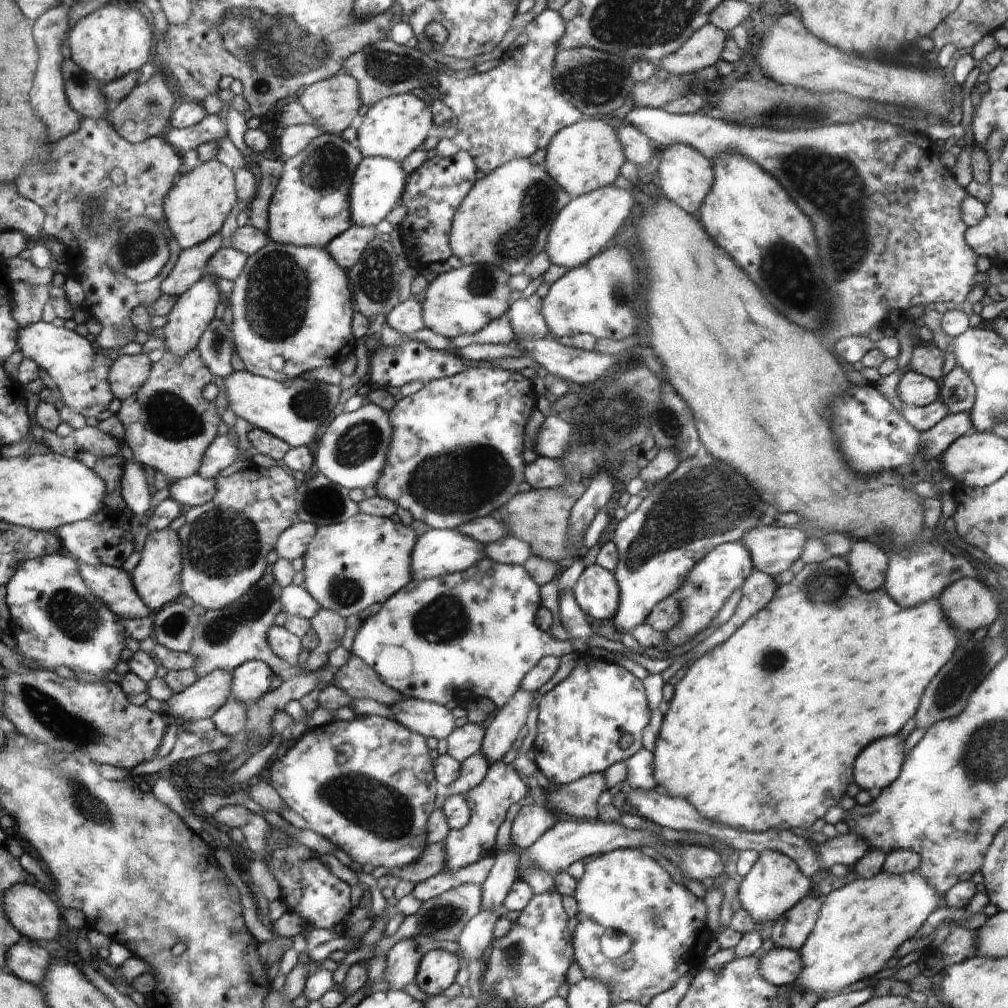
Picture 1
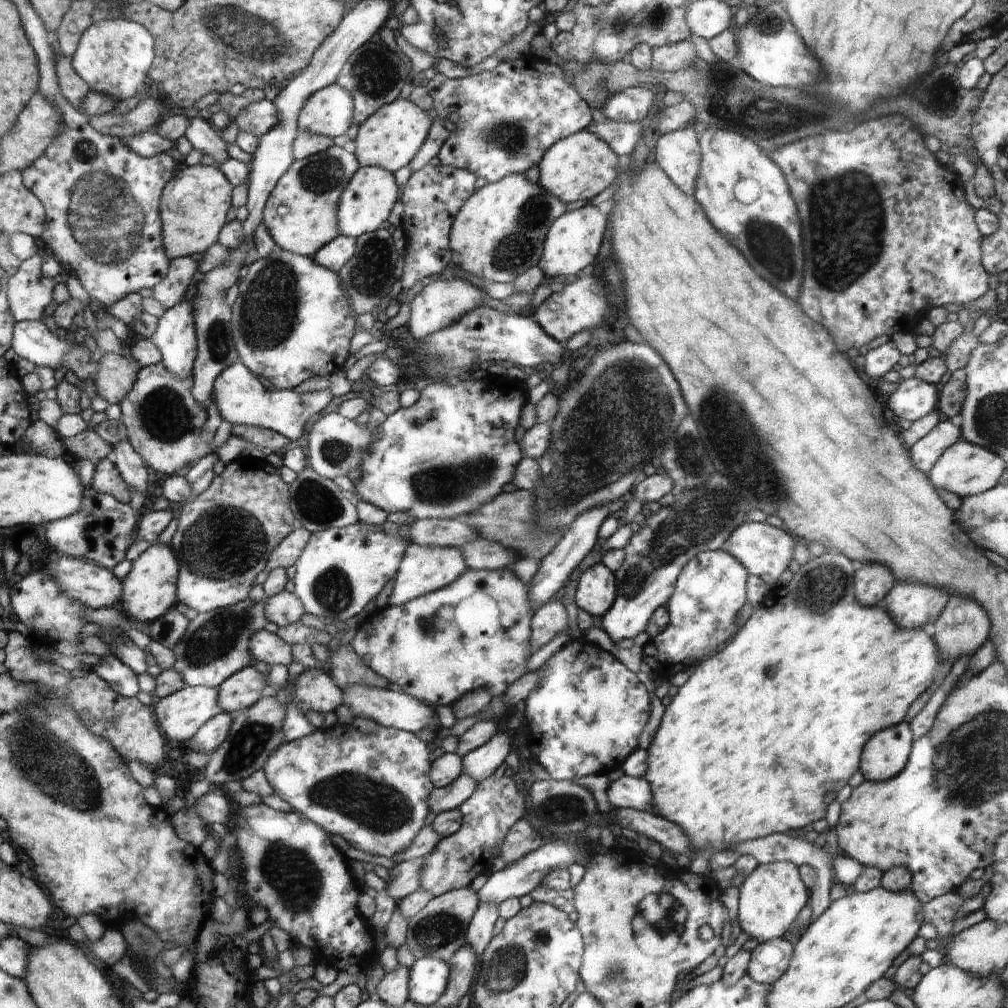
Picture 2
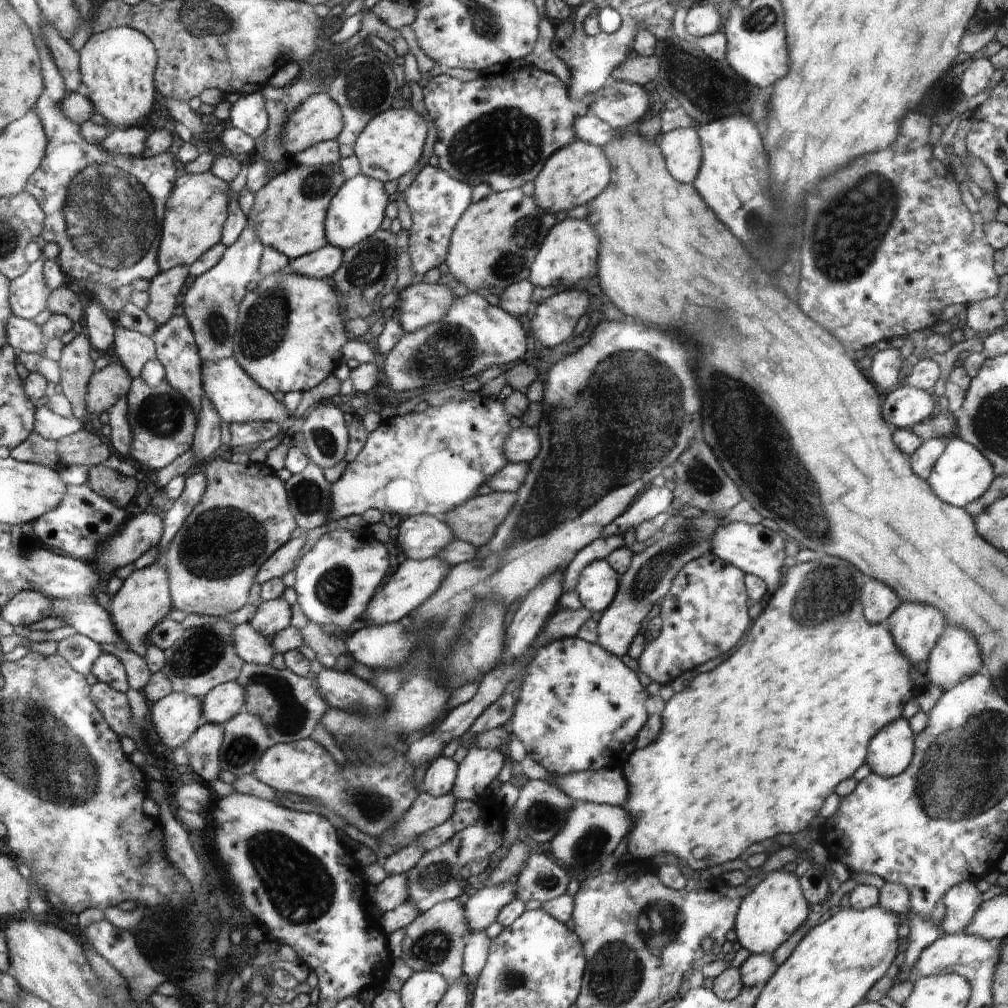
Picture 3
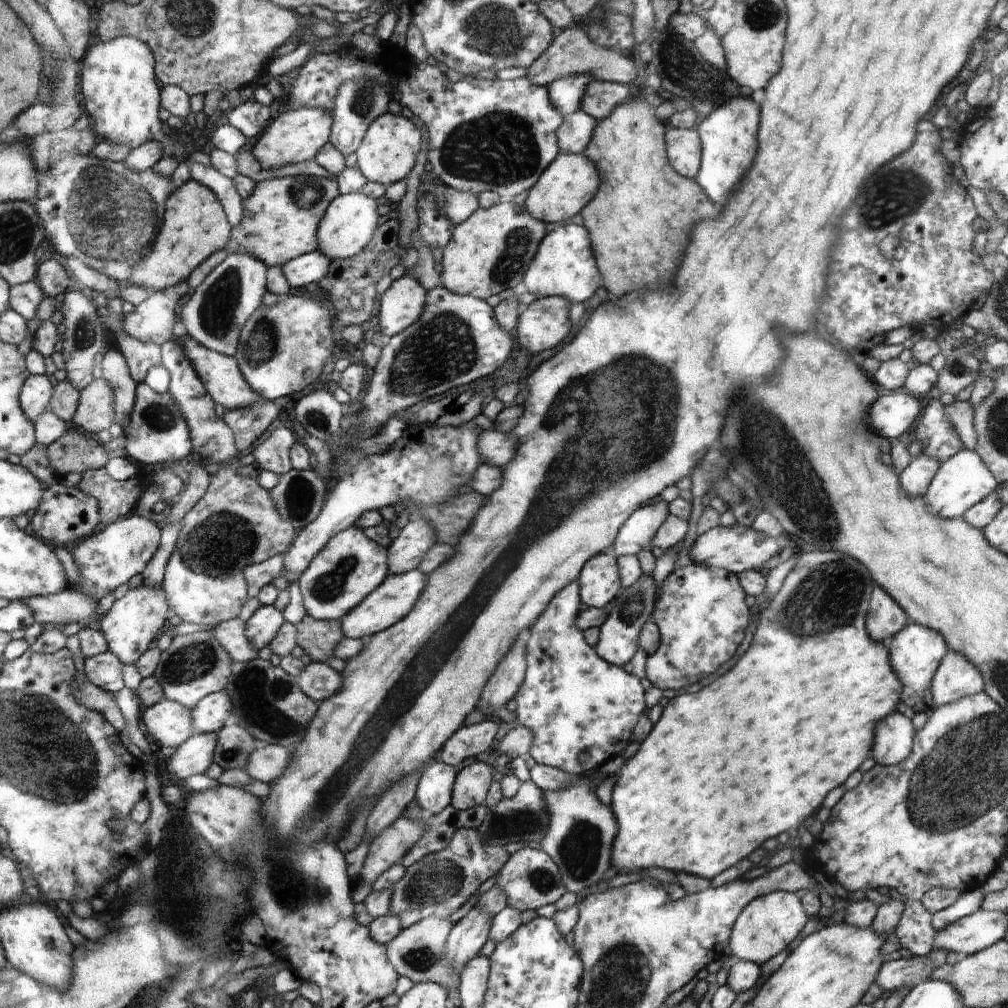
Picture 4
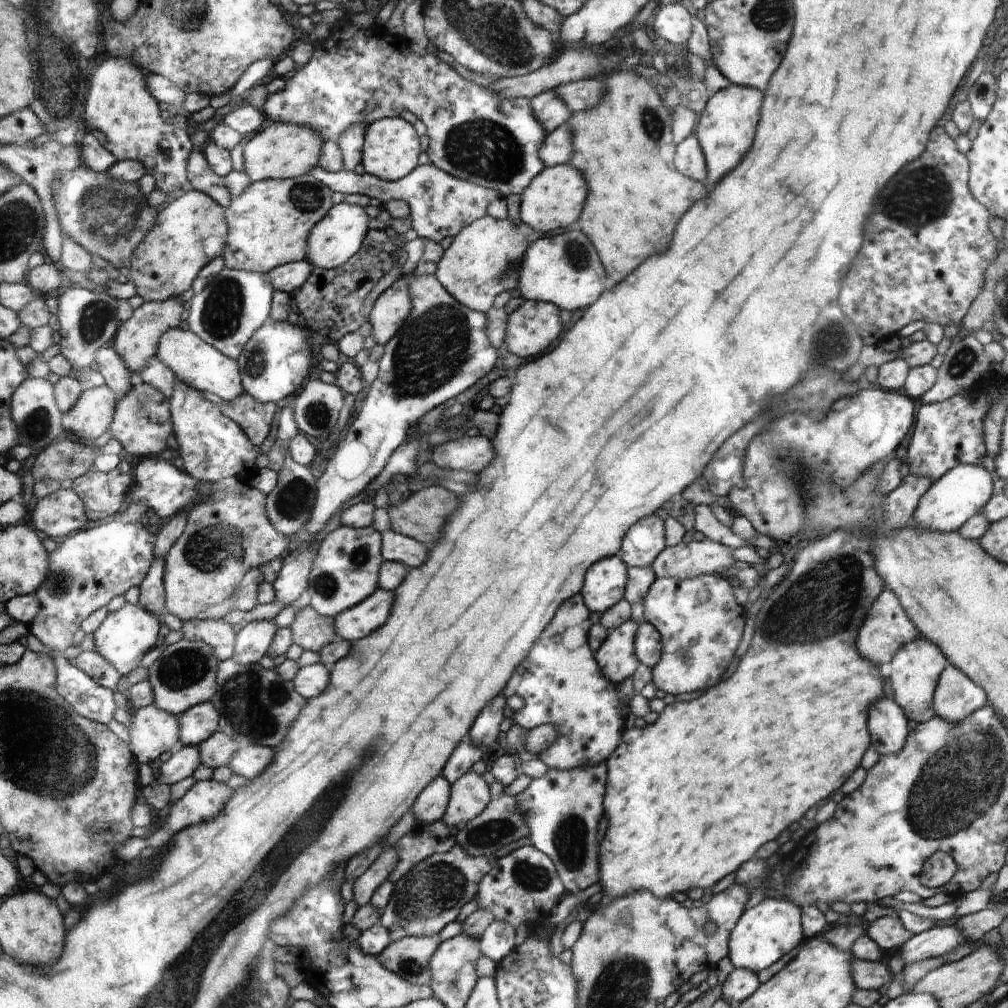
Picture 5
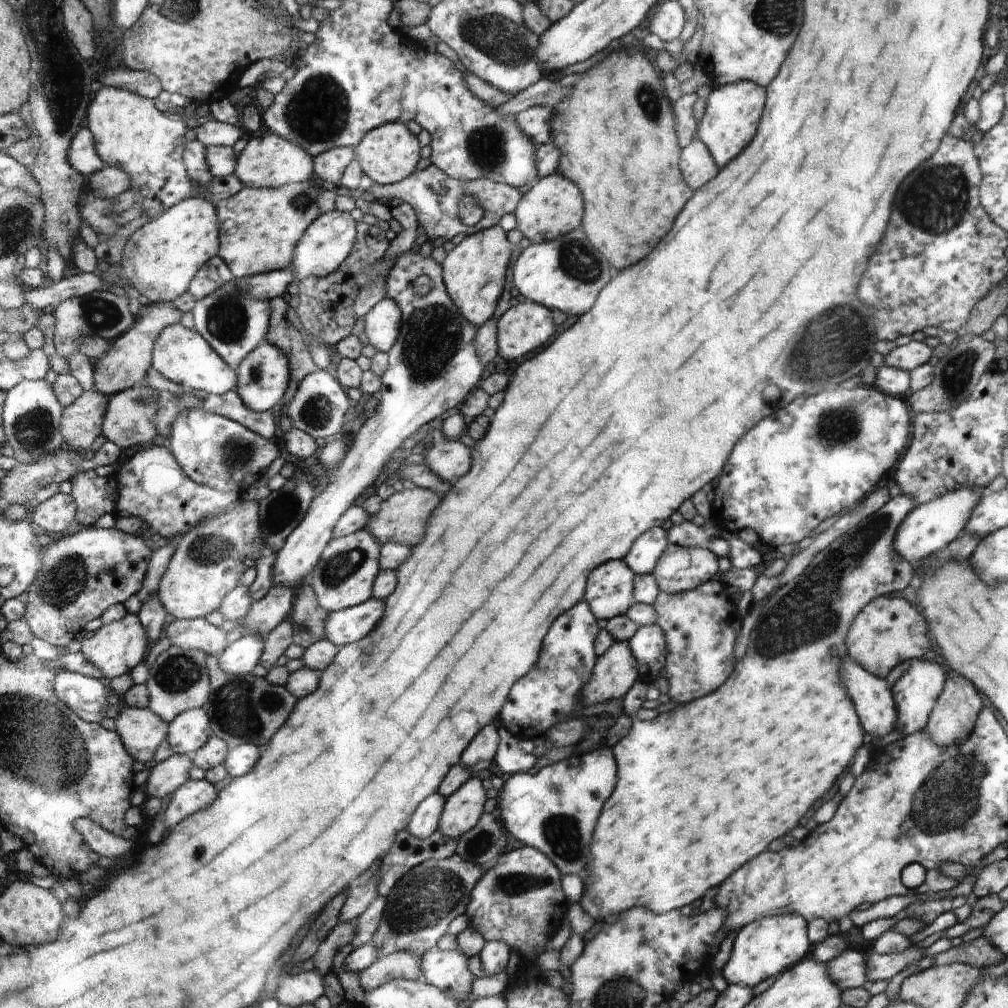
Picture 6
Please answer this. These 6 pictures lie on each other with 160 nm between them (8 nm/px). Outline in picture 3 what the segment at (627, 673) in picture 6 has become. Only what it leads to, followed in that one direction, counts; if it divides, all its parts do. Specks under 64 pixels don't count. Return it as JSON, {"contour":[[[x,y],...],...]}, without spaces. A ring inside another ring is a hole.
{"contour":[[[706,513],[704,518],[693,518],[692,522],[684,528],[684,532],[677,535],[677,539],[660,548],[661,540],[654,544],[652,550],[644,549],[634,551],[629,569],[620,576],[620,590],[617,591],[612,604],[597,616],[597,643],[610,654],[618,658],[624,656],[640,630],[642,620],[648,616],[650,608],[669,592],[672,582],[678,572],[688,561],[698,558],[712,550],[712,538],[718,528],[724,525],[725,517],[718,517]],[[660,548],[660,550],[658,550]]]}

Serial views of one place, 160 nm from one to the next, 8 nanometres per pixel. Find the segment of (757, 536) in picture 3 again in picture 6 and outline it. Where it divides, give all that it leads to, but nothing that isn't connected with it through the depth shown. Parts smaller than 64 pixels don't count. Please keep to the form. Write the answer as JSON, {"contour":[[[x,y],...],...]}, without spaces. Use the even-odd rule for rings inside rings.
{"contour":[[[668,544],[651,573],[659,590],[683,594],[705,585],[718,572],[718,558],[699,547]]]}

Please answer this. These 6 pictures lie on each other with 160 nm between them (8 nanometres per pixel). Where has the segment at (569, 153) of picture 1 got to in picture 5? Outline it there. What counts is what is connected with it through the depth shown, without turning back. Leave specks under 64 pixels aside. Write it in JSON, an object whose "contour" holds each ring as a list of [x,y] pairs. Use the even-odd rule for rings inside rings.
{"contour":[[[570,164],[546,166],[544,172],[533,178],[529,188],[521,194],[520,220],[538,232],[550,232],[556,228],[566,228],[578,220],[582,204],[586,200],[586,182],[576,168]]]}

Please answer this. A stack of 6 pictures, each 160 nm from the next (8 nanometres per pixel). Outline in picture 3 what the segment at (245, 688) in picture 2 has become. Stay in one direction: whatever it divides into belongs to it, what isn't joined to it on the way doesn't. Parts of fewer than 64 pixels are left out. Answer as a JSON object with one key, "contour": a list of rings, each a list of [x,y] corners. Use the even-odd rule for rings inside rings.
{"contour":[[[236,681],[222,683],[202,699],[202,722],[223,726],[233,716],[242,712],[244,689]]]}

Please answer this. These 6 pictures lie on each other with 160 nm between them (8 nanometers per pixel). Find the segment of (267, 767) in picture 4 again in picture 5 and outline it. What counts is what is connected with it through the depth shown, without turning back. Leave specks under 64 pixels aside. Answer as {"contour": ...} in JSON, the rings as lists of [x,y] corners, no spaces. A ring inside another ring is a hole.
{"contour":[[[245,745],[235,752],[230,761],[230,768],[234,774],[240,774],[244,778],[257,777],[262,768],[266,768],[272,762],[272,748],[260,745]]]}

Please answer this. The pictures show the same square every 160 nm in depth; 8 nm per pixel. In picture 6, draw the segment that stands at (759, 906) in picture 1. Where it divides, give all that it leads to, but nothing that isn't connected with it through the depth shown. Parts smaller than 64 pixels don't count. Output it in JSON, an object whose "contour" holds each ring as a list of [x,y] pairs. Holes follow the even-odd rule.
{"contour":[[[786,912],[760,918],[758,922],[750,922],[745,929],[741,929],[732,944],[730,960],[722,969],[722,975],[728,985],[742,984],[753,988],[762,980],[776,977],[776,974],[785,973],[786,970],[798,965],[798,962],[811,952],[808,950],[810,942],[809,936],[806,936],[806,922],[800,914]]]}

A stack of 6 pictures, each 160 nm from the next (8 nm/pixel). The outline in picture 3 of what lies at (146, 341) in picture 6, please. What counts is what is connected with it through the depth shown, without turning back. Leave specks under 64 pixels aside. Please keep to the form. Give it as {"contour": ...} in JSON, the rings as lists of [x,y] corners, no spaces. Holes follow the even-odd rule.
{"contour":[[[178,265],[169,271],[159,272],[152,279],[148,288],[149,301],[144,312],[155,322],[157,328],[179,311],[185,290],[184,282],[189,275],[189,266]]]}

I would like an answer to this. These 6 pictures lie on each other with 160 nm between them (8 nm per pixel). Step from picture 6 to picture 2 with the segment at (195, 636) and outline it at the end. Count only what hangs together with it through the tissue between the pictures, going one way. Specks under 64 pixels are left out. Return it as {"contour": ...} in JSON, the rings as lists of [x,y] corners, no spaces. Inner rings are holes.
{"contour":[[[266,629],[254,633],[249,646],[254,662],[265,668],[274,664],[290,666],[293,662],[293,645]]]}

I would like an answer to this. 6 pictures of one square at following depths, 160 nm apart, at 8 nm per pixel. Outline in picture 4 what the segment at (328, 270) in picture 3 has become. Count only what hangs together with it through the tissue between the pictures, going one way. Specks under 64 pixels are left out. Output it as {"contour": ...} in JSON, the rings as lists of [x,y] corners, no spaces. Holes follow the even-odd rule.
{"contour":[[[316,250],[283,264],[283,275],[292,288],[302,288],[310,282],[318,282],[326,274],[330,263],[326,255]]]}

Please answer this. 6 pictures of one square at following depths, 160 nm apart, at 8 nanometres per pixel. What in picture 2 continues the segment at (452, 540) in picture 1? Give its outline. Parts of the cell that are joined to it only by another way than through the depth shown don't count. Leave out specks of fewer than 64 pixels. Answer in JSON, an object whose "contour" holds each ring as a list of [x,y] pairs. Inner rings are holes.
{"contour":[[[408,543],[405,556],[394,580],[395,586],[390,594],[390,605],[403,605],[408,601],[425,597],[434,591],[452,585],[467,570],[462,550],[454,547],[421,547]]]}

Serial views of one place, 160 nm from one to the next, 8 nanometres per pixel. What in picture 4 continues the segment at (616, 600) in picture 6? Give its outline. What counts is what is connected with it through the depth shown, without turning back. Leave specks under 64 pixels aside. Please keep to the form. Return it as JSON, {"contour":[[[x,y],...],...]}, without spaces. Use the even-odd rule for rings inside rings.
{"contour":[[[598,554],[594,562],[586,562],[578,582],[582,602],[586,607],[605,607],[622,591],[620,567],[614,556]]]}

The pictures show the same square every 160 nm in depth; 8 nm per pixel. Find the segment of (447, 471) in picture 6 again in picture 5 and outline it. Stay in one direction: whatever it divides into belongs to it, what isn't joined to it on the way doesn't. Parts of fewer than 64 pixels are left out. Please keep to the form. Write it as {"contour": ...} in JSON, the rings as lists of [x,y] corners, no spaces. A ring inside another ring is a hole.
{"contour":[[[482,435],[475,437],[458,438],[436,446],[431,459],[441,469],[453,471],[468,470],[472,474],[478,474],[484,470],[494,458],[492,442]]]}

